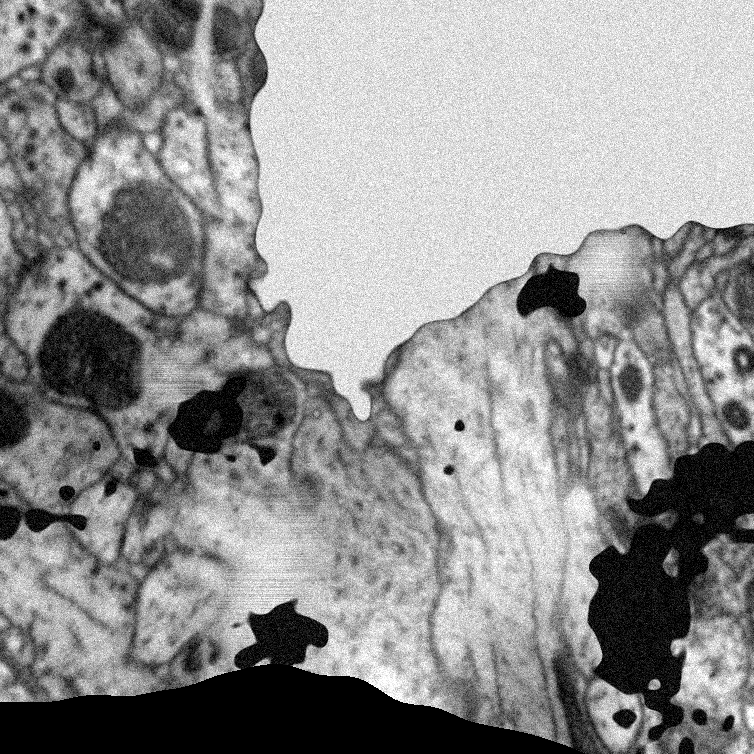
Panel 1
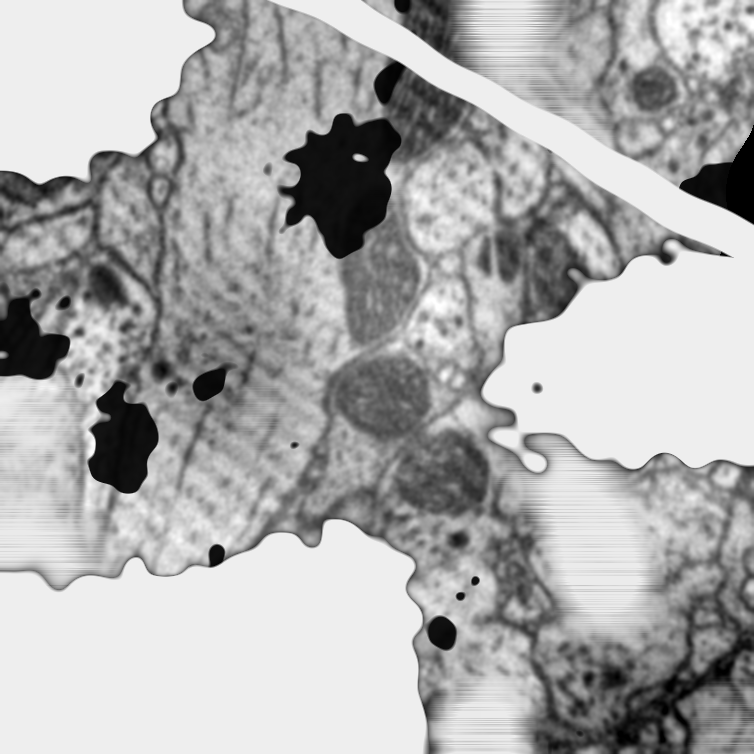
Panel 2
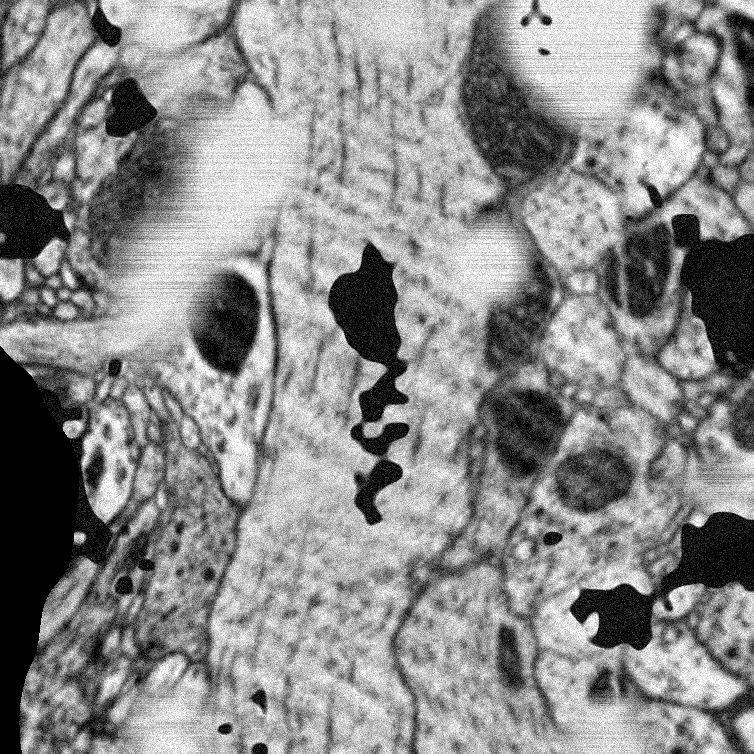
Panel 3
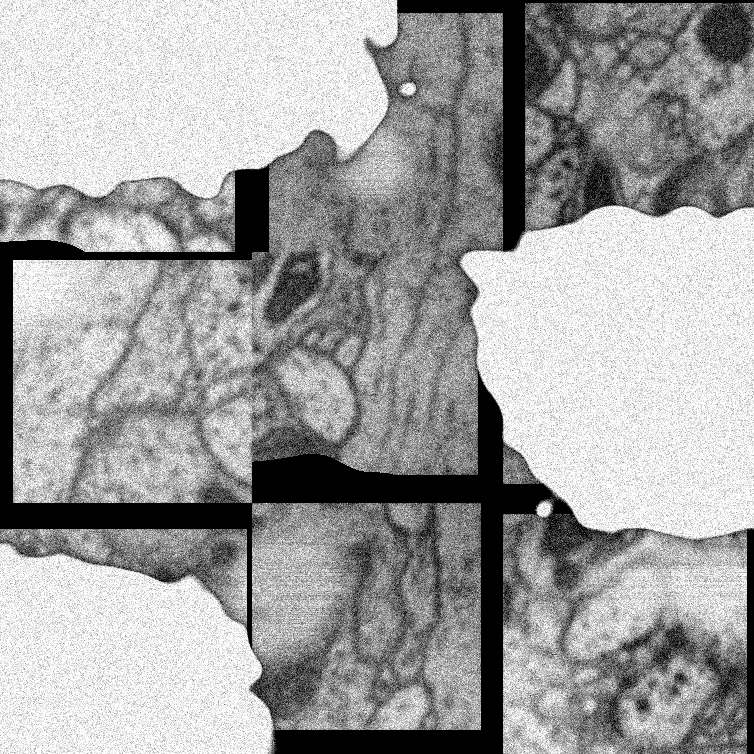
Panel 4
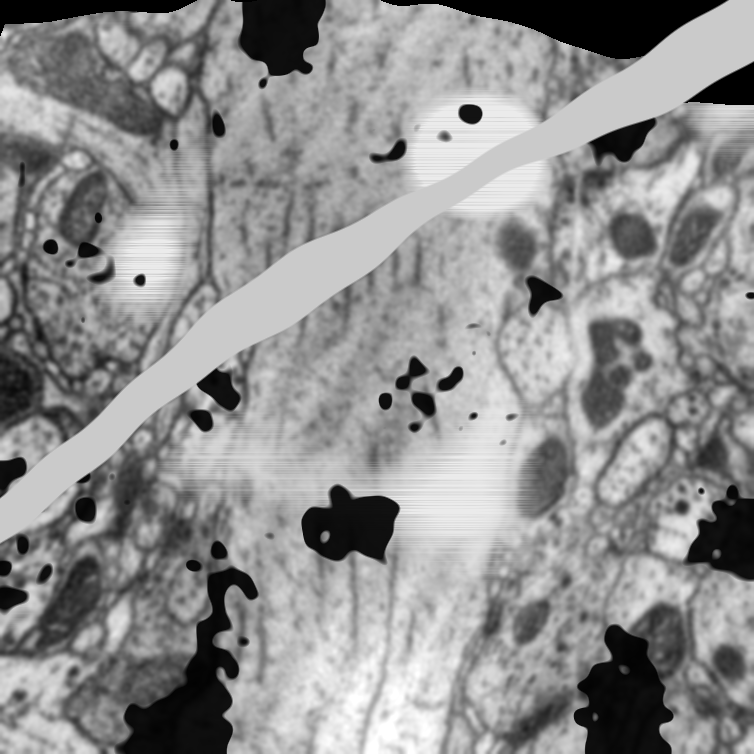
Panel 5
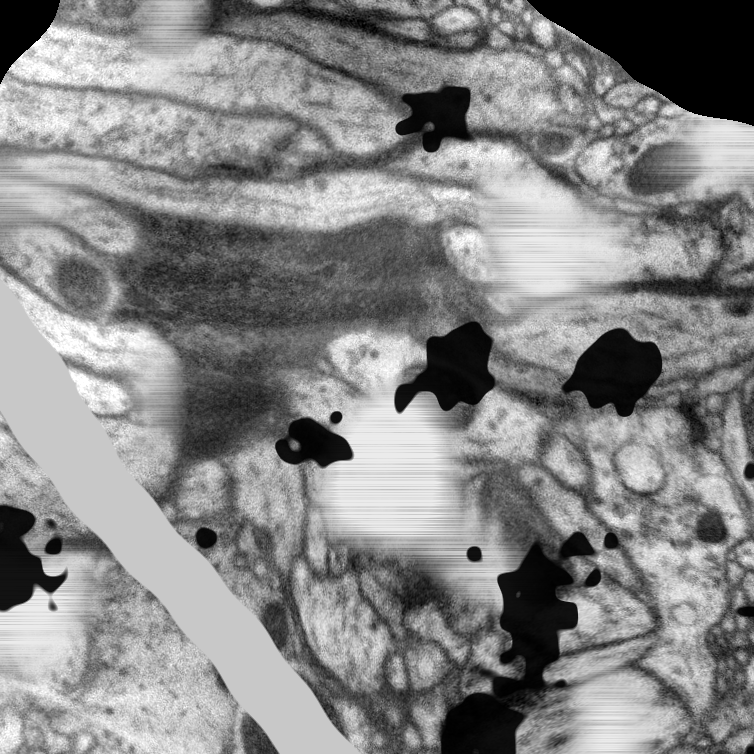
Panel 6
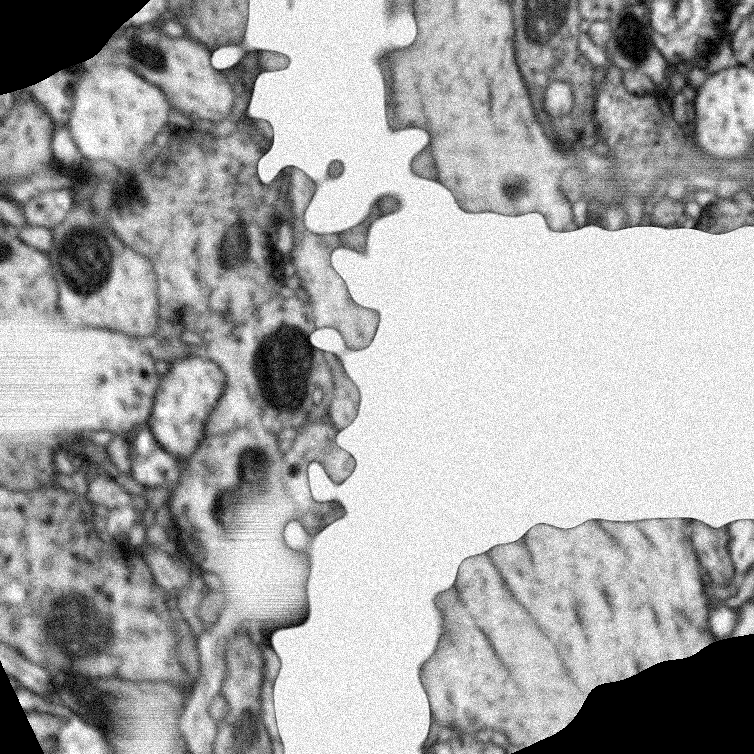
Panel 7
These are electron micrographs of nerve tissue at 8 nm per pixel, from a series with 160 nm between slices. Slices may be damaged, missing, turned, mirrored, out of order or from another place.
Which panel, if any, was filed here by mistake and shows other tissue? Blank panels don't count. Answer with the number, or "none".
6

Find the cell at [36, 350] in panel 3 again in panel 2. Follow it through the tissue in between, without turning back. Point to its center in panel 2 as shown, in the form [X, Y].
[50, 242]

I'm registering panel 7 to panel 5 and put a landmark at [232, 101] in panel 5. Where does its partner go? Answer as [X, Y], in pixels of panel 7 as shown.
[671, 548]

